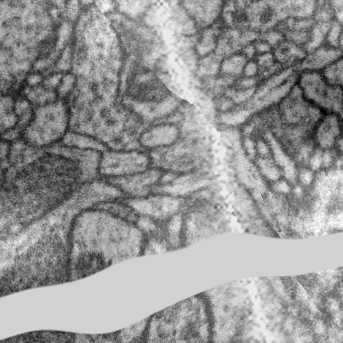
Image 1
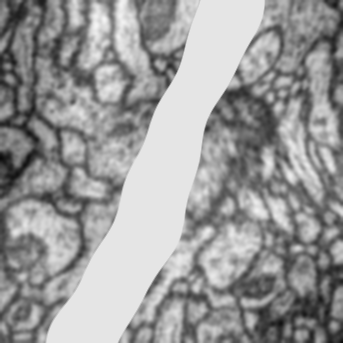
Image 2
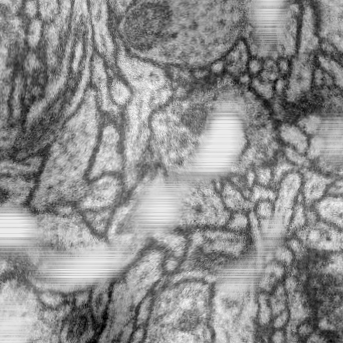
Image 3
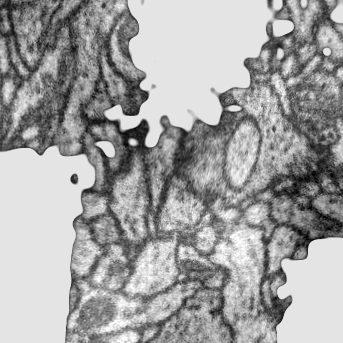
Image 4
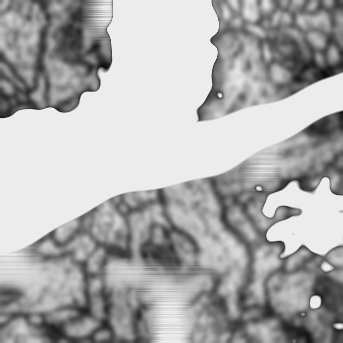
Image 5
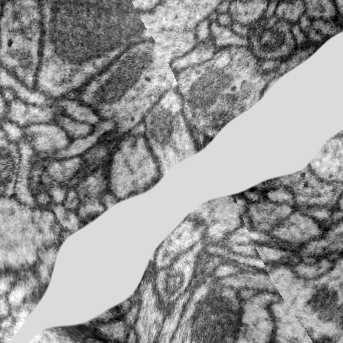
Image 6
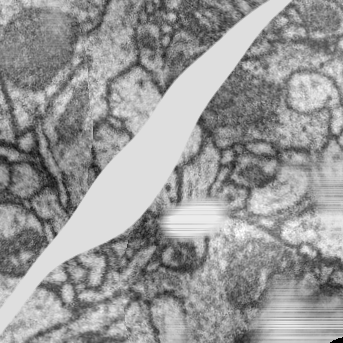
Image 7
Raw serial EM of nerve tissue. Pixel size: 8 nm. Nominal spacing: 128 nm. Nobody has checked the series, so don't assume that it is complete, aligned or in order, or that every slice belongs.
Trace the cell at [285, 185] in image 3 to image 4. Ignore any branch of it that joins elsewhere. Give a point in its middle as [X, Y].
[283, 244]

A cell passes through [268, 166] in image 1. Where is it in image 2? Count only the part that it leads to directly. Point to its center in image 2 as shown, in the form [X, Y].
[309, 230]

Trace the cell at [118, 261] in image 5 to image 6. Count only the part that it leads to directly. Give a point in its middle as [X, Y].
[150, 323]

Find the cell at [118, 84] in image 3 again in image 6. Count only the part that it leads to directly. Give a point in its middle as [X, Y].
[27, 115]

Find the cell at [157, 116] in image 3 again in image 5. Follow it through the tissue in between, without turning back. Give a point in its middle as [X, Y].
[230, 82]

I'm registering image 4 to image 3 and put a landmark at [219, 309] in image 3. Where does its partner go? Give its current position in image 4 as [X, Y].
[235, 315]

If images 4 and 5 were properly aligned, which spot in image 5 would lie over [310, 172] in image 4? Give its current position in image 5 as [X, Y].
[314, 163]

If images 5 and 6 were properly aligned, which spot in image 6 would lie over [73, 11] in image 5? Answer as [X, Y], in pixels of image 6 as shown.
[76, 3]

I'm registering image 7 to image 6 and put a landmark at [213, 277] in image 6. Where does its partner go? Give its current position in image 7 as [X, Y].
[244, 236]

